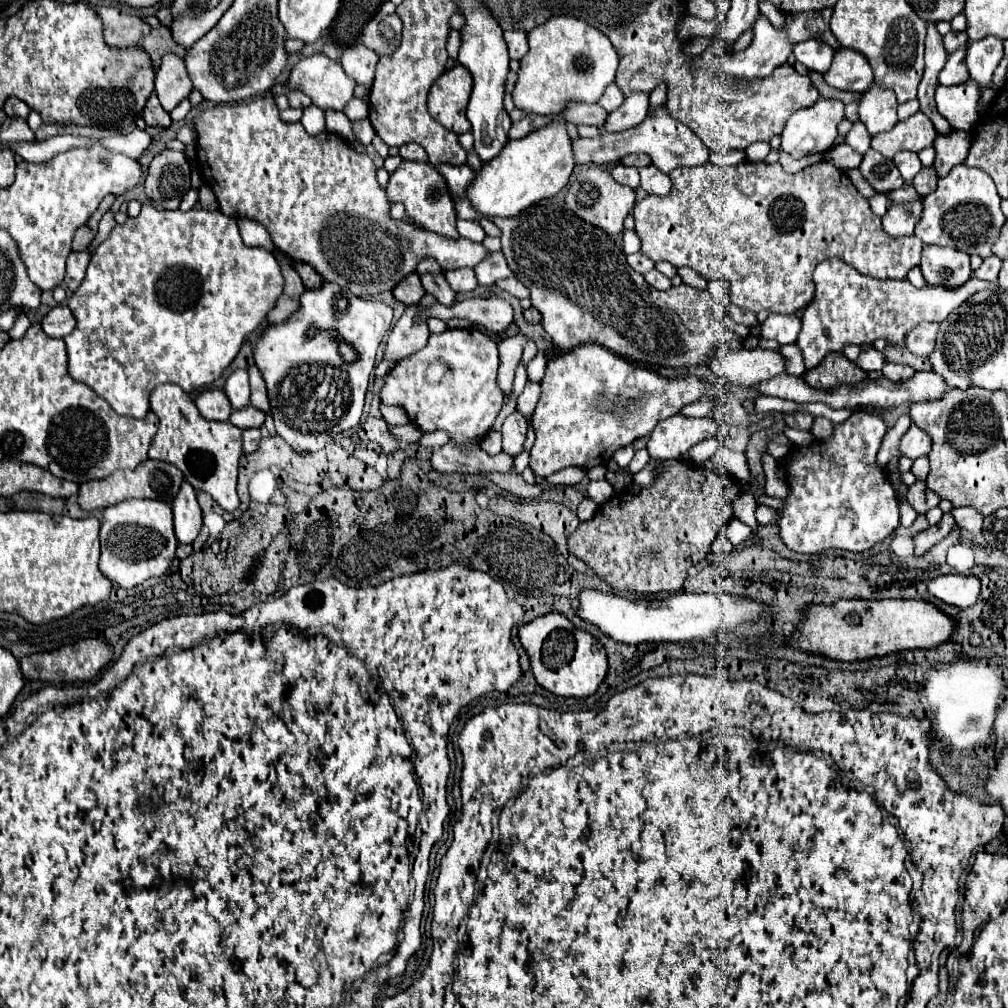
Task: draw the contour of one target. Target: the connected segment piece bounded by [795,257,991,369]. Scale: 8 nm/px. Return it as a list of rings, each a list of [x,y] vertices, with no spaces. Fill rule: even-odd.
[[[839,257],[825,259],[823,263],[817,265],[815,285],[817,285],[817,295],[803,309],[801,333],[799,333],[797,341],[795,341],[797,347],[801,349],[803,363],[805,363],[807,369],[817,367],[821,363],[821,359],[825,357],[825,353],[829,353],[829,351],[843,351],[845,343],[855,343],[855,345],[863,347],[863,345],[871,345],[879,337],[885,337],[887,343],[891,343],[895,347],[905,347],[905,333],[909,329],[913,329],[917,323],[921,323],[921,321],[941,323],[941,321],[945,321],[945,317],[953,309],[957,309],[961,303],[965,303],[973,293],[977,293],[981,289],[991,289],[991,283],[979,281],[975,277],[971,277],[959,289],[945,289],[941,285],[925,285],[923,289],[915,289],[909,281],[895,281],[895,279],[881,281],[881,279],[865,277],[865,275],[857,273],[857,269],[851,269],[851,265],[847,265]]]

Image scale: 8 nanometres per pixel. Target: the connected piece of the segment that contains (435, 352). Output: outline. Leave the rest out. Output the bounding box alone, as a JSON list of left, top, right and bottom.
[381,329,503,443]

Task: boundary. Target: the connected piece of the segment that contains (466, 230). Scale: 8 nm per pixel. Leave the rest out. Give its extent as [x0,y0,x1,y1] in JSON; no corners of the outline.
[457,219,485,243]

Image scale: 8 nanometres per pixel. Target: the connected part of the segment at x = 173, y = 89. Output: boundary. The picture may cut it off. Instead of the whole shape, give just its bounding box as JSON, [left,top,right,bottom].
[155,53,193,111]

